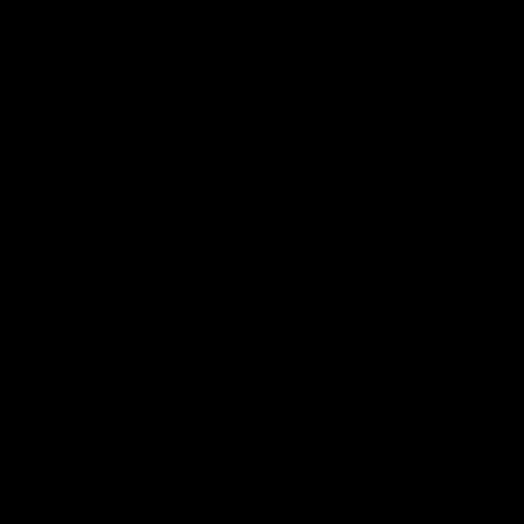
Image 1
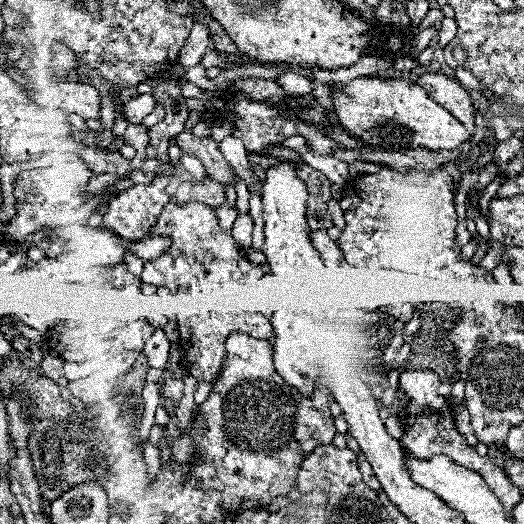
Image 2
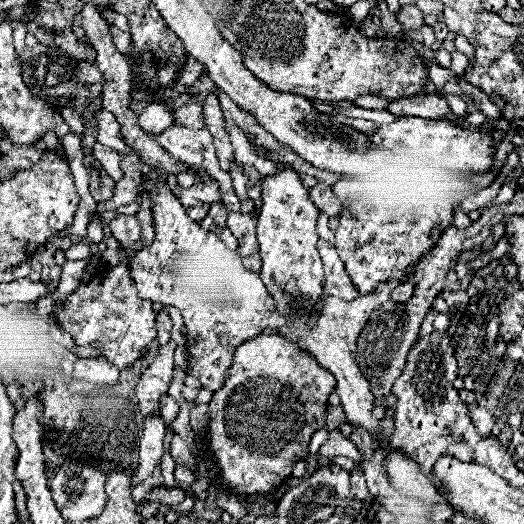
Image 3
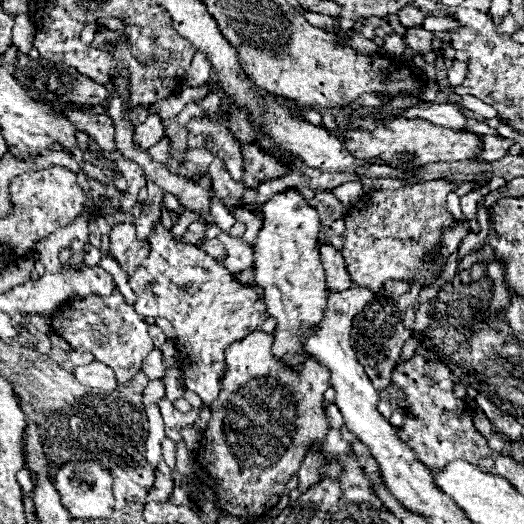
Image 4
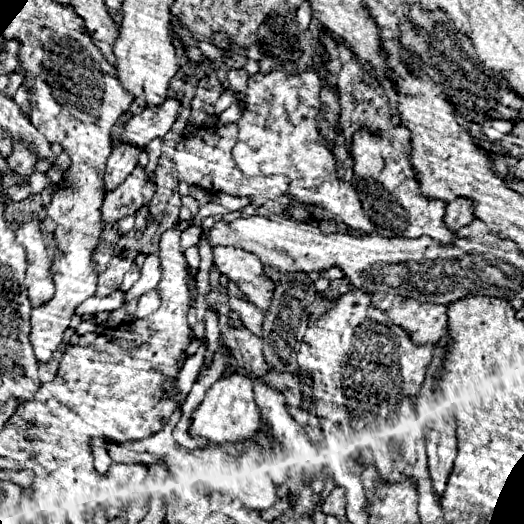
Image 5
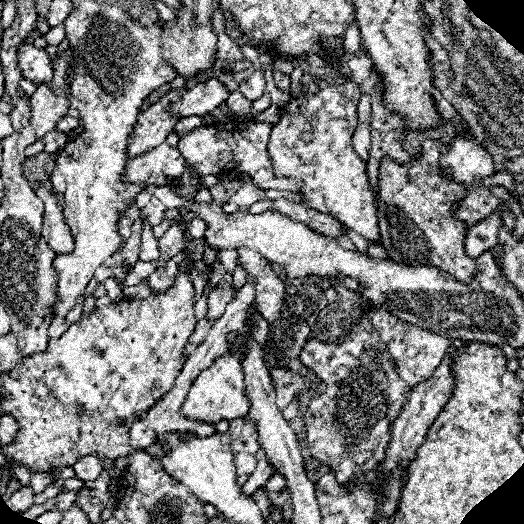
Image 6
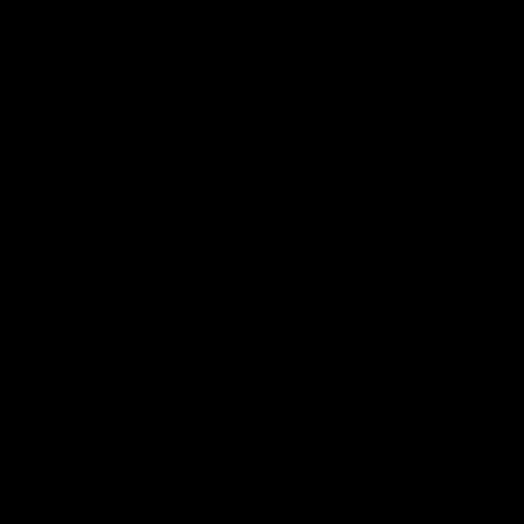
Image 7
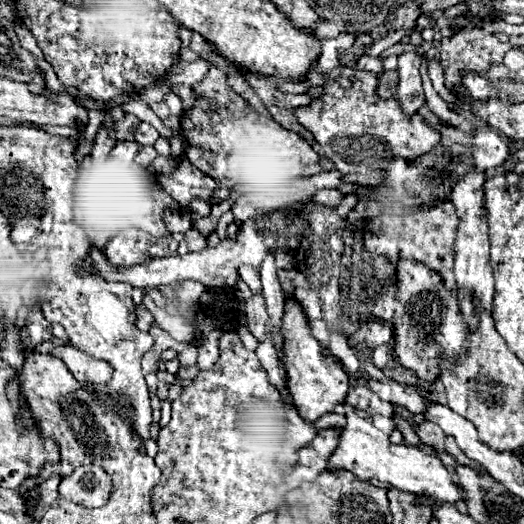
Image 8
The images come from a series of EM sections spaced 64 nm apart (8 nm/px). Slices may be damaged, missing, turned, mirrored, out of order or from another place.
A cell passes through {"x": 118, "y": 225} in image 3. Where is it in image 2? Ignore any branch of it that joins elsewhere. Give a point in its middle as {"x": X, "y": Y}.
{"x": 132, "y": 215}

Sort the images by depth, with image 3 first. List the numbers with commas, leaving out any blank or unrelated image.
3, 4, 2, 8, 6, 5

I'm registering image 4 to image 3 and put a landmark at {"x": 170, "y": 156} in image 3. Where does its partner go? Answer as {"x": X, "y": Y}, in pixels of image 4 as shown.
{"x": 165, "y": 171}

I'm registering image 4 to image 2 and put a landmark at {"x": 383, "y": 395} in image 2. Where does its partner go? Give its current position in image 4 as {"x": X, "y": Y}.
{"x": 383, "y": 386}

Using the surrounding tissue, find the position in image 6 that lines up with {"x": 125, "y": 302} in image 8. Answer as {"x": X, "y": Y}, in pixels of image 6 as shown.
{"x": 128, "y": 203}

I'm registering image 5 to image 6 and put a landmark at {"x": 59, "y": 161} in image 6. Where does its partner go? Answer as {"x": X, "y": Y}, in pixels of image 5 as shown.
{"x": 50, "y": 202}

